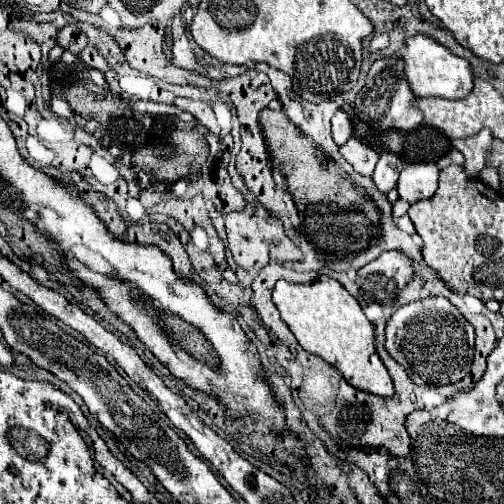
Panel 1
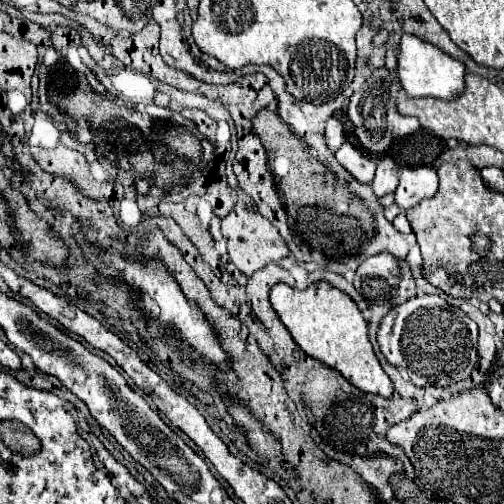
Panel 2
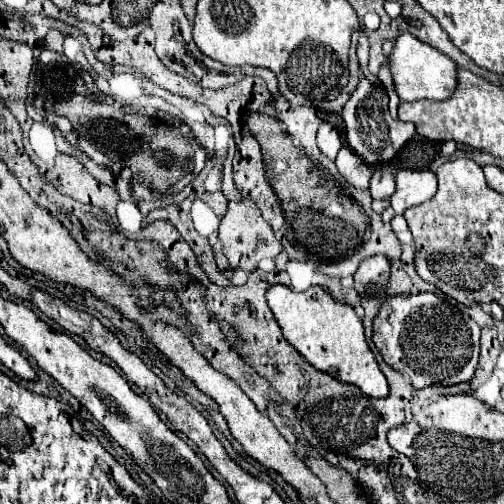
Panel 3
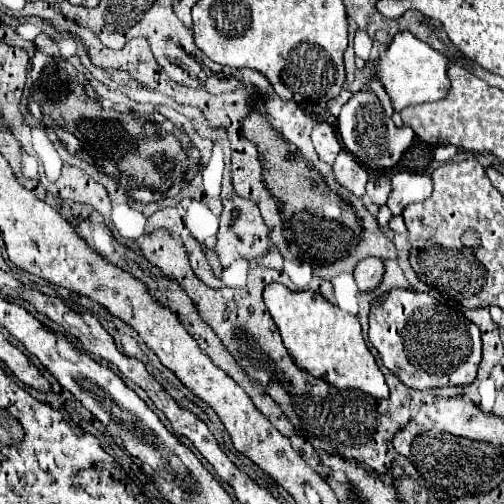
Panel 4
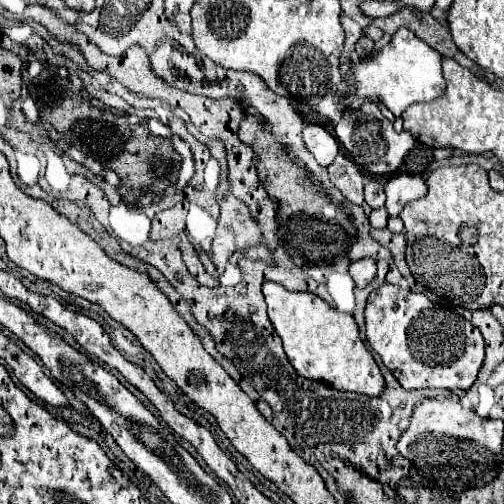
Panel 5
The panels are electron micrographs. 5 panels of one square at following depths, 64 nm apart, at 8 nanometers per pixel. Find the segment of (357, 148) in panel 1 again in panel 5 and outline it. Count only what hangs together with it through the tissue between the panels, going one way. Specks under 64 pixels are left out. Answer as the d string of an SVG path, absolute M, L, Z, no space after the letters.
M338 154L336 160L328 166L328 176L348 202L358 206L364 204L364 178L360 170L352 164L352 160L348 160L344 154Z

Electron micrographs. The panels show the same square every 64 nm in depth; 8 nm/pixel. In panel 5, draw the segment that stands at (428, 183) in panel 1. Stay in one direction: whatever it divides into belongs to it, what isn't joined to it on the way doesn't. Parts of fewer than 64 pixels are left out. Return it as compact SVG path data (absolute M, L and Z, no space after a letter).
M396 174L386 182L384 192L386 192L386 210L388 210L388 214L398 216L408 202L418 200L420 196L424 196L426 182L420 176Z

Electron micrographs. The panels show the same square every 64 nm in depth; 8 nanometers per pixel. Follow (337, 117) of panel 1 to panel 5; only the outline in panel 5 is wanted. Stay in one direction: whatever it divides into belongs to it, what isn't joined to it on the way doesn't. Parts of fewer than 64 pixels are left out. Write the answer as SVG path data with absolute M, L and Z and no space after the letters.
M318 124L306 126L302 130L302 140L304 140L304 146L314 154L320 166L332 164L332 160L338 154L338 142L324 126L318 126Z

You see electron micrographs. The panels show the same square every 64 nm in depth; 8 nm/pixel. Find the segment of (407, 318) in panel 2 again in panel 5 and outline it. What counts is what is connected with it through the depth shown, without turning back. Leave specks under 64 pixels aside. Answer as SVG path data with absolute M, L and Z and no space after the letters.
M380 286L370 292L364 318L368 344L380 354L404 390L468 390L474 384L484 362L484 338L456 310L438 306L408 288Z

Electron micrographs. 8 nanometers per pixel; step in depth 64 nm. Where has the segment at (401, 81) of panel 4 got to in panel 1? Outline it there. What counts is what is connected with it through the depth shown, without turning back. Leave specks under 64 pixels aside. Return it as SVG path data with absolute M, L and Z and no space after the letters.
M410 36L404 40L404 78L416 96L440 96L448 100L458 100L468 96L472 90L472 68L470 64L448 52L444 46L436 44L430 36Z

